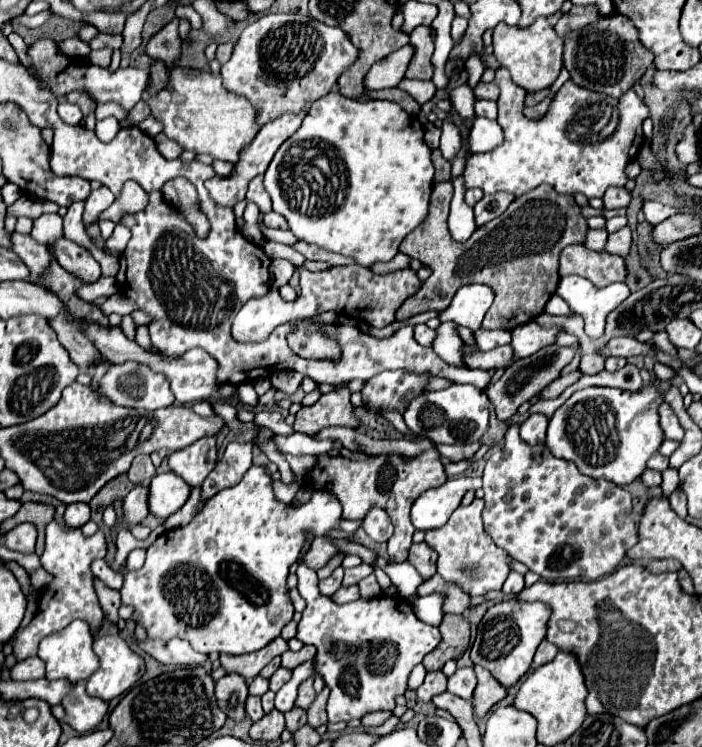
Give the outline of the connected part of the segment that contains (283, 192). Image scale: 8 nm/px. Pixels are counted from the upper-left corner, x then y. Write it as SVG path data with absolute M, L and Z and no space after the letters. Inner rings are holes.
M339 91L323 95L311 105L301 127L277 149L265 173L265 189L271 195L273 211L287 219L291 233L299 241L351 257L363 267L371 267L377 261L391 261L399 253L403 237L419 227L429 213L435 167L423 135L421 121L393 101L357 101L343 97ZM313 195L317 203L311 201Z

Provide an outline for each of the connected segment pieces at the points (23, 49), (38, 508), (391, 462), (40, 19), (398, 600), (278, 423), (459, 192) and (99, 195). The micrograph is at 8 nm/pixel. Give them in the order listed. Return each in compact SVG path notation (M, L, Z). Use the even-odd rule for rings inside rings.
M12 32L8 36L8 40L15 49L19 57L20 64L29 69L29 67L31 67L31 61L29 61L29 57L27 57L27 44L24 42L23 38Z
M29 501L29 503L23 503L21 509L7 521L1 523L1 531L7 531L7 529L13 529L13 525L19 525L19 523L37 523L37 531L39 531L39 539L37 539L37 549L43 549L45 545L45 527L49 521L53 521L55 517L55 507L49 505L49 503L35 503L35 501Z
M425 451L409 461L403 461L399 455L377 455L369 461L351 461L343 457L331 459L323 455L319 465L309 473L307 487L333 491L343 505L343 519L361 520L370 507L376 504L385 509L395 525L395 535L389 539L389 557L393 563L403 563L407 561L411 537L415 531L409 519L411 505L423 491L427 491L429 487L439 487L445 481L447 475L437 451Z
M41 11L41 13L33 15L33 17L21 15L21 17L17 17L17 21L21 25L25 25L25 27L41 27L45 21L49 21L49 17L51 17L51 11Z
M303 563L297 569L299 593L307 601L303 617L297 627L297 639L317 647L317 673L323 675L325 683L331 687L327 701L329 723L361 719L367 713L395 709L395 697L407 691L407 679L411 669L423 661L423 657L437 647L441 641L439 629L419 621L413 613L413 607L403 597L375 597L375 599L357 599L351 603L337 605L331 597L325 597L317 589L317 573Z
M261 411L255 415L254 423L273 431L277 435L290 435L294 433L293 427L285 422L278 411Z
M459 175L455 181L455 195L451 201L451 213L449 213L449 231L457 241L467 241L471 237L471 233L477 229L475 219L473 219L473 209L463 201L465 197L465 179L463 175Z
M101 185L99 189L93 189L91 195L85 201L85 213L83 213L85 225L97 221L99 219L99 213L105 211L113 201L115 201L115 197L113 197L113 193L107 187Z

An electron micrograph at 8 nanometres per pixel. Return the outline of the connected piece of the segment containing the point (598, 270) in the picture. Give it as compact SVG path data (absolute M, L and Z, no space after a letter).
M569 245L561 251L561 275L581 275L589 279L597 289L607 287L615 281L625 281L627 265L625 259L611 253L589 251L585 245Z

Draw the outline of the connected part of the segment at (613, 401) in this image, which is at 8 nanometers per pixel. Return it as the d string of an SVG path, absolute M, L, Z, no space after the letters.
M655 379L639 391L617 387L585 387L575 391L549 419L547 447L555 457L573 461L583 475L629 485L647 469L647 461L663 443L657 407L665 401L665 391L671 387L673 381Z

